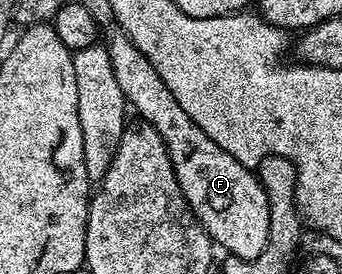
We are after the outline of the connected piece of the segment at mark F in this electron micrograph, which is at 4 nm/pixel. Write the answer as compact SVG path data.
M106 18L106 22L99 24L98 28L102 35L103 45L109 55L112 70L114 70L114 77L123 92L129 109L131 111L134 109L141 121L156 128L156 132L164 140L164 144L168 148L168 156L172 160L172 168L176 172L176 180L180 184L180 192L189 204L194 217L208 232L211 240L221 249L223 246L227 250L225 252L227 255L236 258L260 256L260 252L264 252L264 244L268 244L270 209L264 188L258 183L257 173L236 156L224 152L224 148L220 148L220 144L216 144L216 140L212 140L208 136L208 132L204 132L204 128L200 128L200 124L196 124L196 120L192 120L192 116L188 116L188 112L184 112L184 108L180 108L176 96L172 96L172 92L168 92L167 86L157 75L152 64L148 62L148 58L117 27L114 18Z

